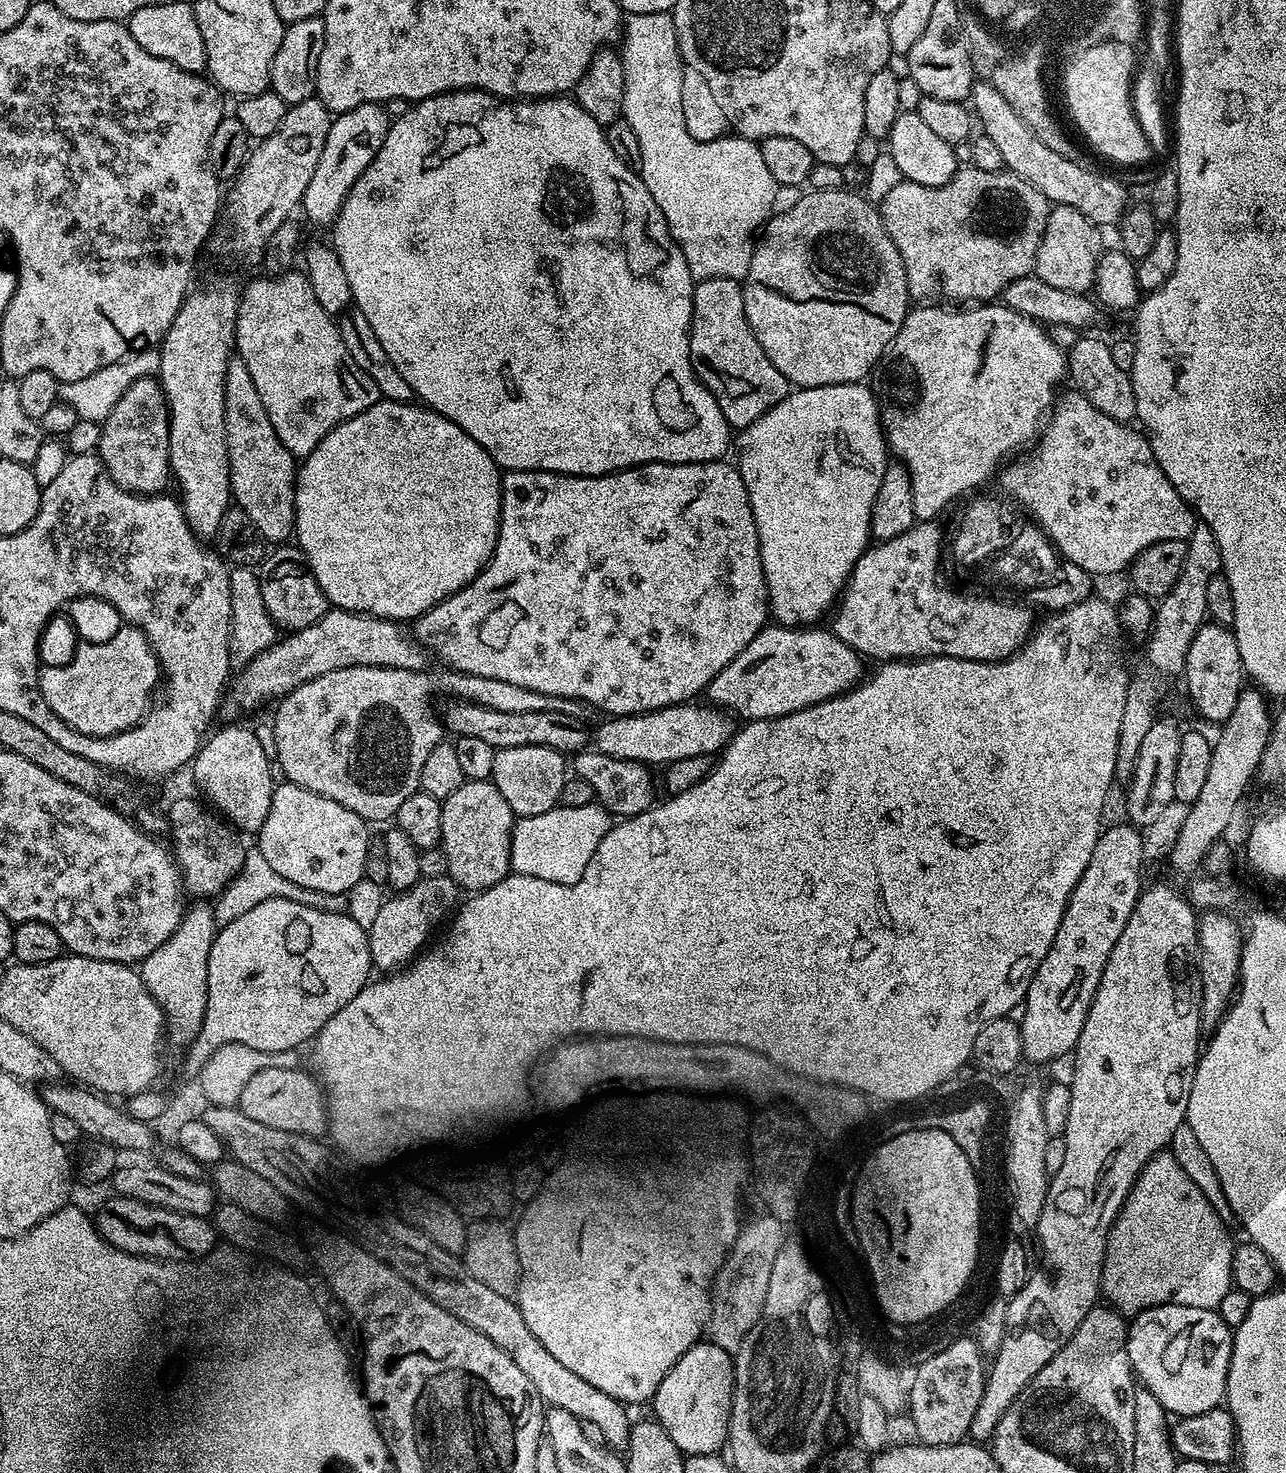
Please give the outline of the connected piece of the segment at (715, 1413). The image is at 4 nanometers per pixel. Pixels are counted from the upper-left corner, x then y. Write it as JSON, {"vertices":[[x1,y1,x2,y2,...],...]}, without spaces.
{"vertices":[[697,1342,662,1378,662,1386,650,1401,651,1407,656,1407,654,1419,674,1438,681,1452,689,1456,719,1453,728,1443,733,1383,733,1357,717,1344]]}

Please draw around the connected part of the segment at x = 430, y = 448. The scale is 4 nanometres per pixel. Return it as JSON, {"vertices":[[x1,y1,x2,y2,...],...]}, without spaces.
{"vertices":[[385,400,362,410,354,418,342,422,308,456,303,457,296,477,296,530,295,543,304,553,308,568,314,574,322,594,326,594,329,605,347,612,363,612,365,616,381,616,384,620,412,622,416,617,431,610,435,604,464,588,488,565,488,559,496,551,496,539,500,533,500,485,501,469,496,463,450,418,438,414,420,402]]}

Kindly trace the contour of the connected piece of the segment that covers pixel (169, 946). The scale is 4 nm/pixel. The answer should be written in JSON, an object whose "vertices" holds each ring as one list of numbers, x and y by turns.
{"vertices":[[197,901,196,905,185,909,174,934,140,964,143,984,163,1011,167,1037,179,1046,186,1046,203,1027,208,997,209,950,217,931,212,906,207,901]]}

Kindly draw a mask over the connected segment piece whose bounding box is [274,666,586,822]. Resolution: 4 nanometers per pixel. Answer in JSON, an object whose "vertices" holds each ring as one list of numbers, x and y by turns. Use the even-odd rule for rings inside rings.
{"vertices":[[350,666,342,670,334,670,330,674,322,674,318,678,314,678,310,682,306,682,302,686,298,686,295,690,288,693,275,705,276,708,276,752,274,748,274,760,284,771,283,779,289,784,297,784,306,790,314,790,318,794,322,794,326,798,334,798,334,802,338,802,342,806,346,806,346,810,354,810,354,814,364,822,373,822,372,820,388,820,391,821,396,815,398,806,402,806,402,802,406,802,406,798,410,798,410,794,414,794,420,787,420,775,422,774,422,765,426,762,426,757,430,755,430,750,434,750,434,746,438,746,442,742,442,720,432,709,432,704,428,699,432,696,436,684,444,692,453,692,453,697,461,700,475,700,477,704,485,704,490,706,490,710,503,710,514,714,523,714,529,710,562,710,566,714,574,714,583,717,586,712,585,705,578,700,567,700,558,696,547,696,539,693,538,690,526,690,526,686,513,686,511,682,501,682,498,678,482,678,474,674,466,674,465,672,453,672,451,670,443,670,434,677,428,673,428,670,415,672,414,670,402,668,379,668,378,666]]}

